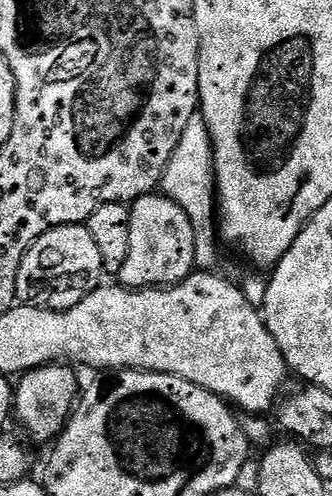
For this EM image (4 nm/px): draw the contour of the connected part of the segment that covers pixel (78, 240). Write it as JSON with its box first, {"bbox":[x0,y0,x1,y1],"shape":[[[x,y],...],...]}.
{"bbox":[16,224,105,308],"shape":[[[67,224],[61,228],[51,228],[22,258],[22,266],[18,270],[18,282],[16,283],[16,294],[19,303],[34,308],[72,308],[82,298],[86,298],[91,292],[101,287],[102,278],[105,279],[104,263],[102,253],[98,250],[94,238],[90,238],[90,230],[84,224]]]}

